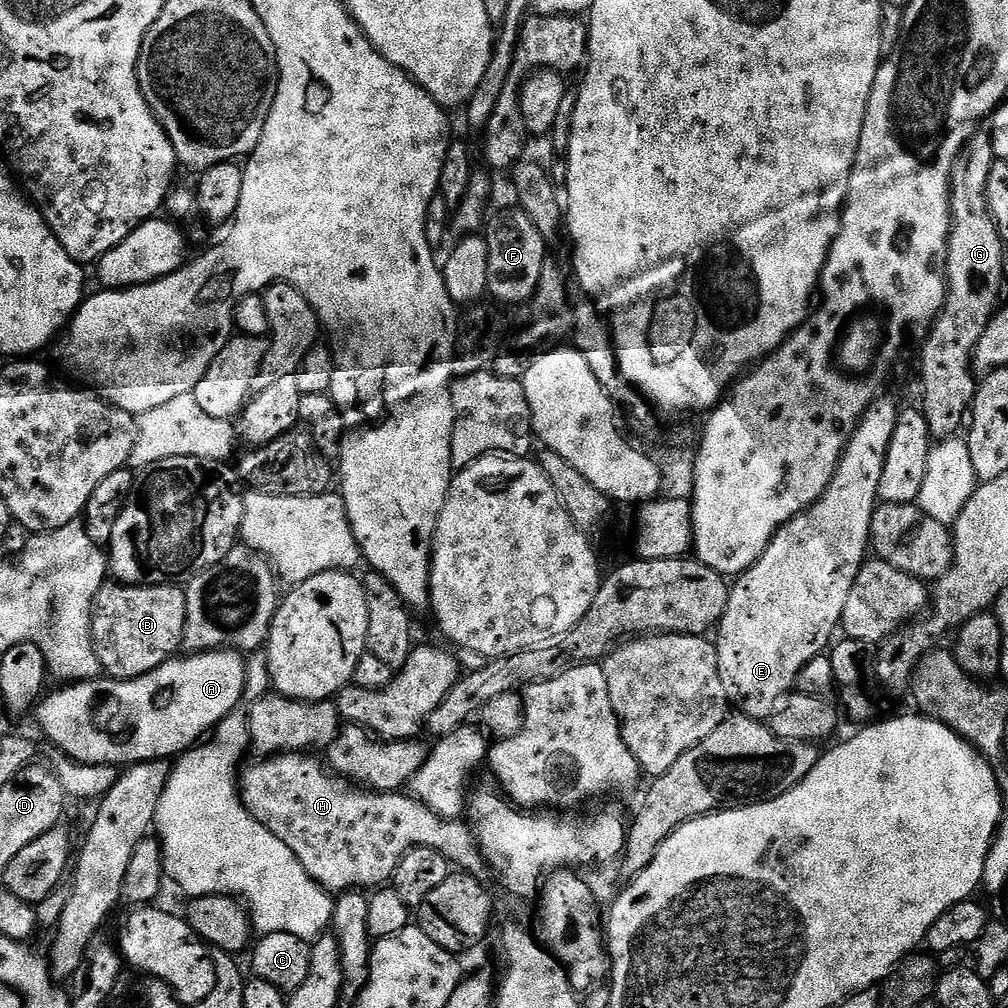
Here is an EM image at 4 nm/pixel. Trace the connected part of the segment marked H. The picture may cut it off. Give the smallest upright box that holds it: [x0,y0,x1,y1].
[238,752,486,894]

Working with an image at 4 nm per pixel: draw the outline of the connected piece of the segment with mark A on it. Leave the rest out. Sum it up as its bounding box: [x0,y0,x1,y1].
[34,650,247,766]

